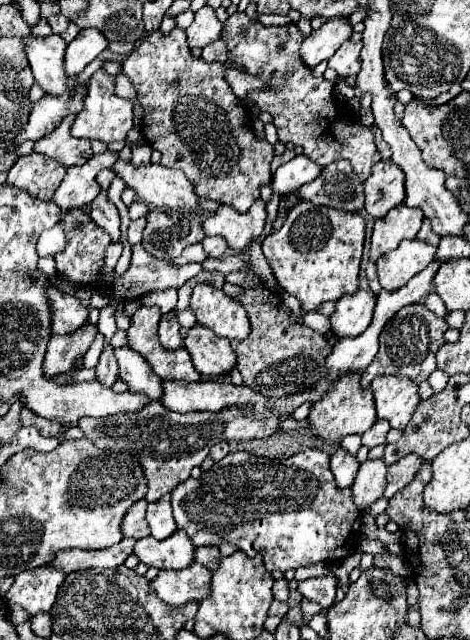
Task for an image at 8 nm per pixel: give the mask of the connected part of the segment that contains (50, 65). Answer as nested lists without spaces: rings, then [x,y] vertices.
[[[33,34],[23,38],[25,42],[25,54],[31,66],[31,72],[35,76],[35,82],[47,92],[47,94],[63,94],[65,92],[65,40],[59,34],[51,34],[45,38],[35,38]]]

